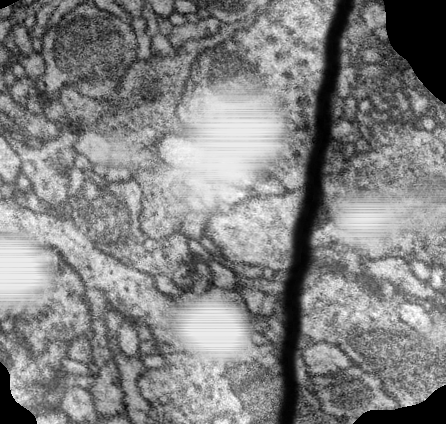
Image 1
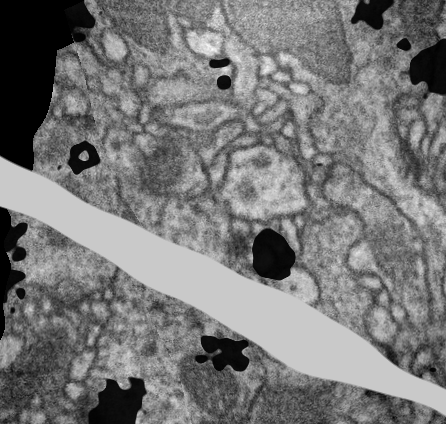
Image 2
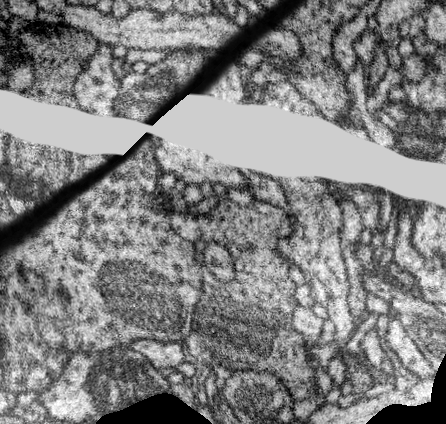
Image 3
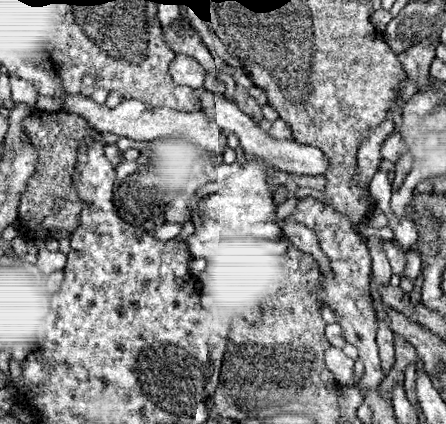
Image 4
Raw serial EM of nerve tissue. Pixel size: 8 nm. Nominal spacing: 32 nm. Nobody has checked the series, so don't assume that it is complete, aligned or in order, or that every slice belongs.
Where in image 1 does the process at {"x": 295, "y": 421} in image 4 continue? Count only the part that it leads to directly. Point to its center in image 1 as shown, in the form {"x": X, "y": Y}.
{"x": 86, "y": 50}

